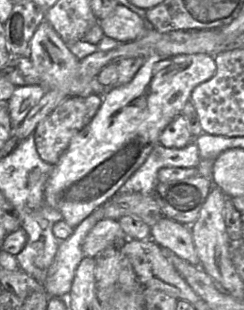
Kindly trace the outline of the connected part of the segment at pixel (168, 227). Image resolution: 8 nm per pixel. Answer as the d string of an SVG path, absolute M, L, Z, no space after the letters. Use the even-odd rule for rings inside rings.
M163 217L150 230L151 239L162 249L174 253L194 266L201 266L189 227Z

